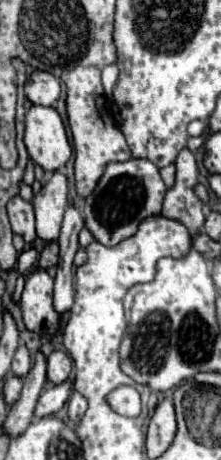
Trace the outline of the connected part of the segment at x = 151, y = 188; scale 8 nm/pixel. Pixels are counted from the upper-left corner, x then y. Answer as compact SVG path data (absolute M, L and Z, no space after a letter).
M134 157L122 163L120 161L108 163L96 189L92 191L92 195L86 197L84 203L86 229L98 243L106 247L116 247L120 241L132 237L144 219L160 215L164 193L166 185L160 179L158 167L154 163Z

